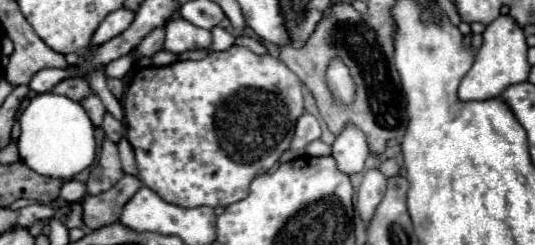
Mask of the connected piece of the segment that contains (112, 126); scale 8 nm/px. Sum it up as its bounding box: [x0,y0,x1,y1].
[101,113,123,143]

